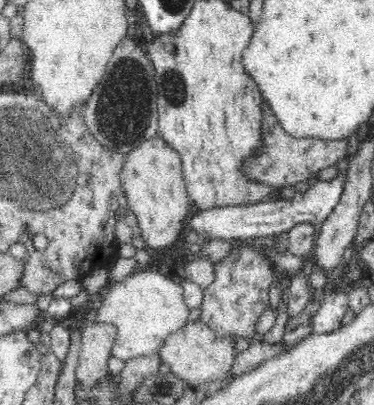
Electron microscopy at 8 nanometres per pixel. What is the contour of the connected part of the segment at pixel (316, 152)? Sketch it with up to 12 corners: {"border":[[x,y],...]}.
{"border":[[263,93],[244,180],[279,191],[337,166],[340,139],[292,137]]}

